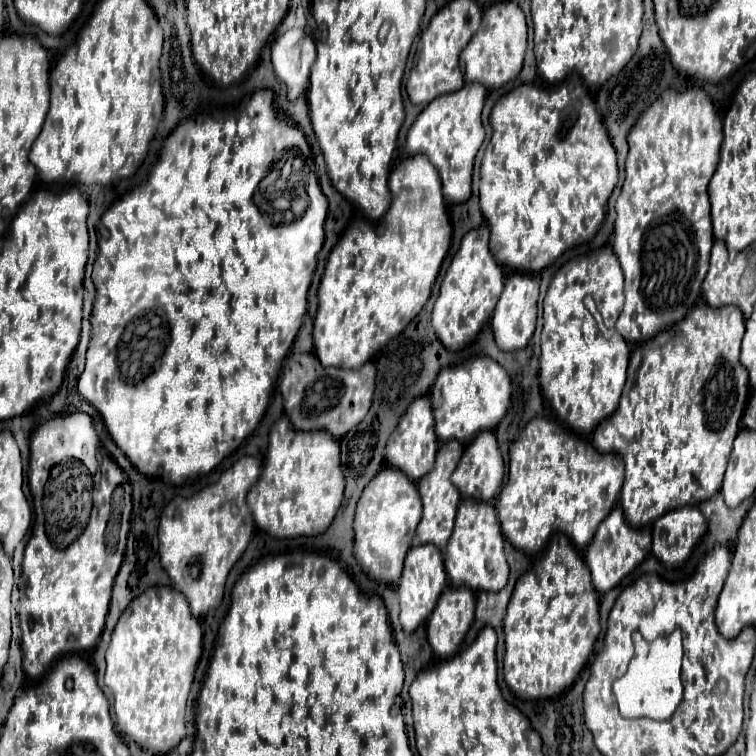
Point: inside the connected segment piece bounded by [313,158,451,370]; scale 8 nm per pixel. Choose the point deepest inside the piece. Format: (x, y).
(377, 279)

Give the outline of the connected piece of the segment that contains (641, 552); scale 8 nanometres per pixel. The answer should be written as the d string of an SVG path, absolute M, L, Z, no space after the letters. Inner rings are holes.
M615 506L611 510L611 514L605 518L605 522L601 522L595 538L591 540L591 544L587 546L587 554L585 554L585 562L589 566L591 572L591 580L593 586L599 594L609 592L611 588L615 588L627 574L631 574L647 556L651 546L651 530L649 528L633 528L625 522L625 516L621 514L621 508Z

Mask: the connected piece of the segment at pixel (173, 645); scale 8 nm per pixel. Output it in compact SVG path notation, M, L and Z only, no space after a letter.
M169 586L145 590L121 614L107 648L105 684L113 692L119 732L135 740L135 744L139 744L143 750L149 750L153 754L167 754L187 736L185 708L203 650L201 640L201 624L193 618L185 596Z

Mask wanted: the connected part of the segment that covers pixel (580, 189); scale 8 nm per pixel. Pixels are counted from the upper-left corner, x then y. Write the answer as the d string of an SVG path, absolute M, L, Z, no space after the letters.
M569 78L563 84L557 86L535 86L535 84L523 84L515 90L511 90L507 96L503 96L493 112L491 112L491 126L493 126L493 136L491 142L485 148L485 156L483 156L483 164L481 164L481 182L479 182L479 194L481 194L481 210L483 216L489 224L491 230L491 252L497 260L499 266L509 266L517 272L527 270L527 274L537 274L539 270L545 270L547 266L551 266L565 250L589 242L593 240L593 236L597 234L601 222L605 220L605 212L607 212L607 200L619 180L617 174L617 160L615 160L615 150L613 144L609 142L609 136L605 134L605 124L601 122L601 116L597 114L595 102L589 96L585 84L581 82L581 78Z

